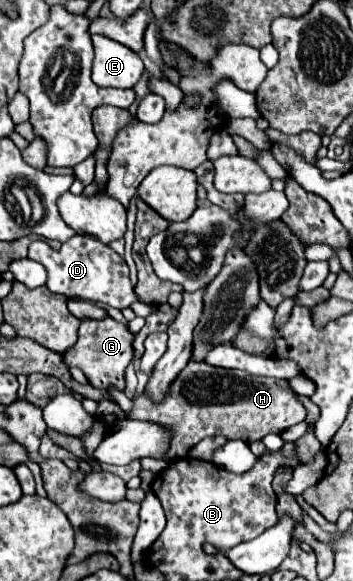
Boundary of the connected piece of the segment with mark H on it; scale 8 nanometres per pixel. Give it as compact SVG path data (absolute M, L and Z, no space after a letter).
M190 362L172 384L162 404L152 404L144 394L134 400L130 414L136 420L150 420L172 430L166 460L180 460L196 442L222 434L226 440L242 440L246 444L262 440L270 433L282 434L290 426L304 422L306 408L286 380L260 378L242 370L224 370L206 362Z

